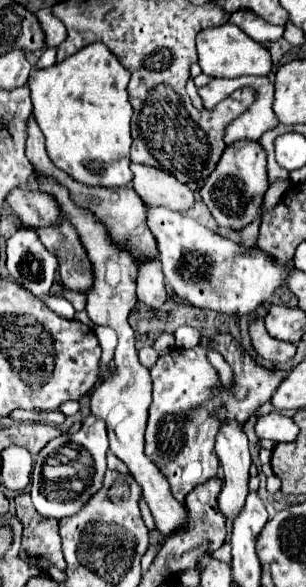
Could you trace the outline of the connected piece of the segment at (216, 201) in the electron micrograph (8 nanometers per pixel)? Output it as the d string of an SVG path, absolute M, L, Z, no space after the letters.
M238 141L236 145L226 147L216 169L204 181L200 197L208 205L212 217L220 227L230 227L238 231L260 217L262 199L268 185L270 183L266 173L266 151L260 147L258 141Z

